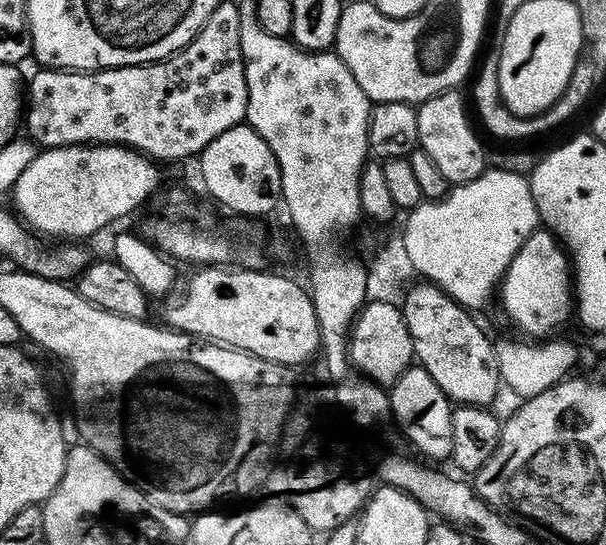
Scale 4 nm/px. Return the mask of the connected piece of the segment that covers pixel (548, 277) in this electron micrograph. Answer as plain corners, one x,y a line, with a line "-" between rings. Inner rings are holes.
540,227
529,232
520,243
520,249
513,253
510,267
504,270
504,276
498,285
500,305
504,313
524,333
529,333
529,338
544,339
552,333
568,317
568,309
574,305
574,285
570,280
570,258
563,245
560,244
555,233
547,228

